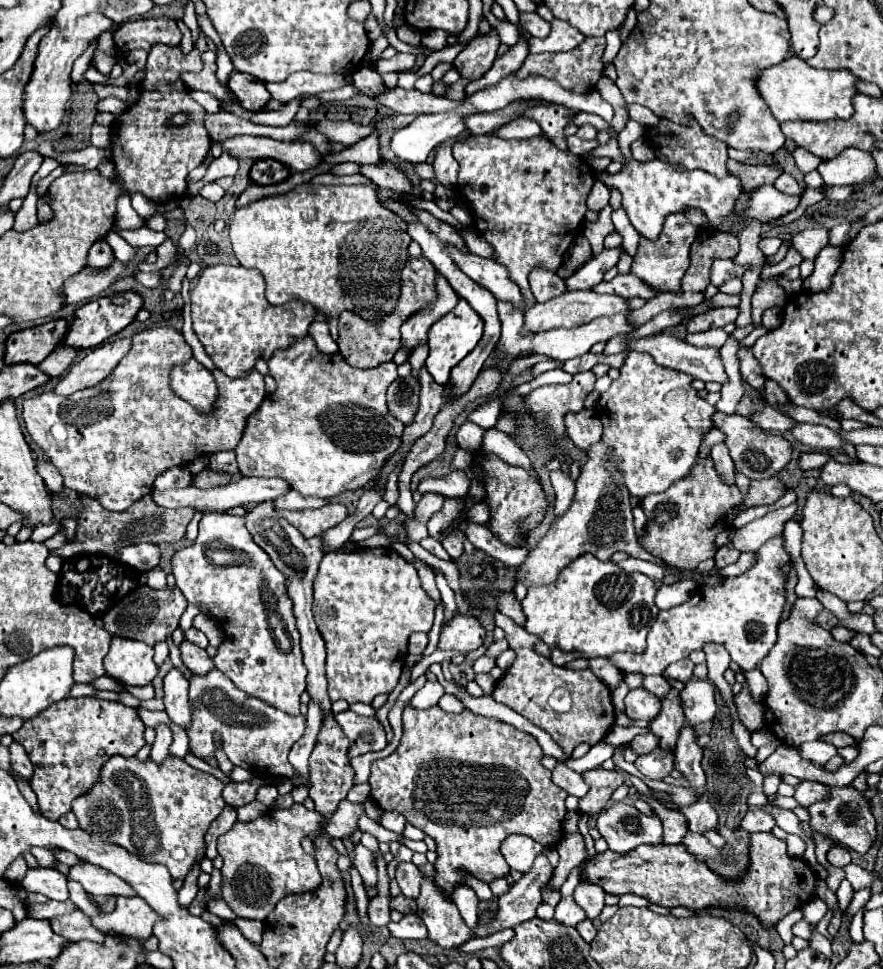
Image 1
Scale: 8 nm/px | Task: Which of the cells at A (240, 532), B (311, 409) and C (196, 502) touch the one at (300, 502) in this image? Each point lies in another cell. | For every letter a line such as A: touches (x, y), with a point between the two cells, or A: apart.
A: apart
B: touches (310, 495)
C: touches (282, 496)

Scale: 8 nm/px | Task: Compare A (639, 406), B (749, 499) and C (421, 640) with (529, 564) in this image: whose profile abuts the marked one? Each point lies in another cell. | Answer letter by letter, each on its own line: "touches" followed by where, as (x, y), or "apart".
A: touches (618, 469)
B: touches (652, 553)
C: apart

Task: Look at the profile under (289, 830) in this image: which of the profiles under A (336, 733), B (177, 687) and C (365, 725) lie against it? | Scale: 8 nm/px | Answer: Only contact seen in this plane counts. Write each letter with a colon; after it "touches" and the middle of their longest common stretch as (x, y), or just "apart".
A: touches (320, 814)
B: apart
C: apart

